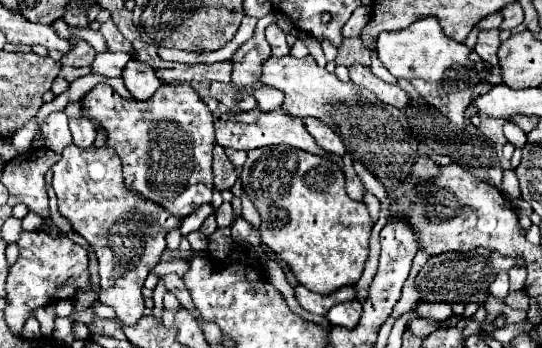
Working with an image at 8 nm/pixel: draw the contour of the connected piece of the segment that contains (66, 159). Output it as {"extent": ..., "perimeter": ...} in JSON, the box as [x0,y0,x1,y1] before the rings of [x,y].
{"extent":[52,144,182,324],"perimeter":[[[70,144],[64,148],[60,162],[52,166],[52,174],[60,214],[98,256],[100,302],[114,308],[124,324],[136,324],[144,310],[144,280],[166,250],[166,234],[180,228],[182,218],[172,216],[152,200],[132,194],[124,186],[122,164],[112,146],[78,148]]]}

